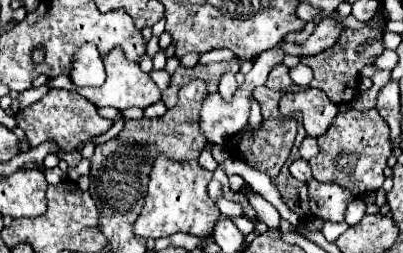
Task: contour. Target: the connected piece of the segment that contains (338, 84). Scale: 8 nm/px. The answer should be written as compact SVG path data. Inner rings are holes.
M369 27L351 31L345 29L345 33L341 35L341 39L327 51L317 53L313 57L305 57L305 63L311 67L313 71L313 79L310 84L305 87L318 88L325 91L331 101L339 100L341 94L341 103L349 103L353 101L353 97L357 95L357 81L359 81L359 73L365 65L371 65L375 61L377 55L383 53L383 43L381 43L381 31L373 31ZM365 41L373 41L369 47L363 47Z

